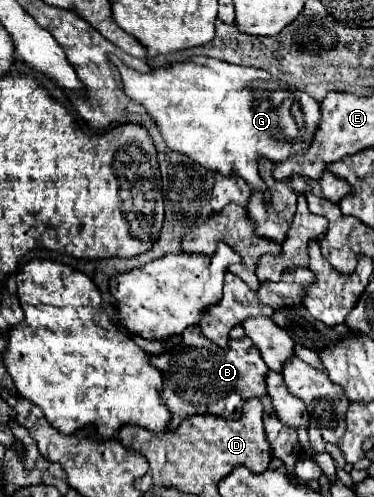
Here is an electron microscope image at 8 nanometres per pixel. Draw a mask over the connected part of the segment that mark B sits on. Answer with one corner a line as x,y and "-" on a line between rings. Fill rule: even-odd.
188,328
182,334
182,350
152,356
152,364
164,374
162,398
168,410
172,412
170,428
176,428
180,420
192,414
218,414
224,418
238,418
242,414
244,402
250,398
262,398
266,414
274,414
264,384
268,366
264,364
258,348
248,338
230,340
230,350
224,352
222,348
212,344
212,340
204,338
204,334
196,330
192,332
192,328
-
174,376
178,378
178,382
174,380

